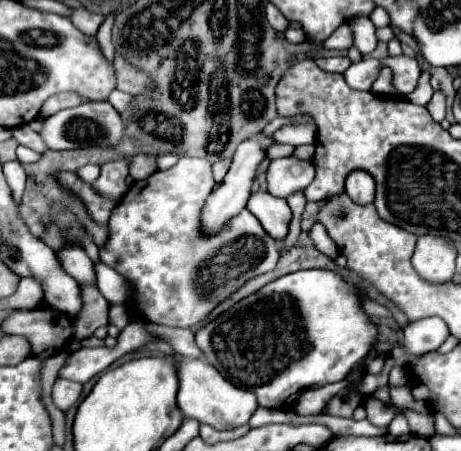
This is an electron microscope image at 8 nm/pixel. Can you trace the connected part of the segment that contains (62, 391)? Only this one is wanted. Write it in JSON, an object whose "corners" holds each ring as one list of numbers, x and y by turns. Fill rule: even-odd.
{"corners":[[56,379,54,389,52,389,52,399,54,399,54,405,58,409,66,411,68,407,72,407,78,401,80,393,82,393,80,383,74,383,74,381,68,381,68,379]]}

